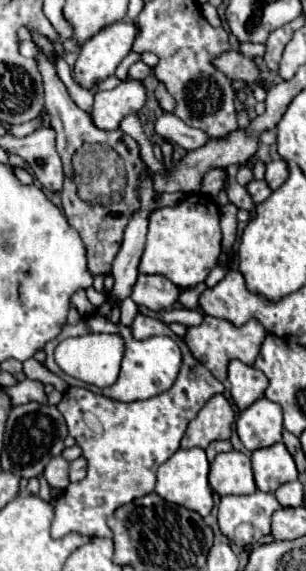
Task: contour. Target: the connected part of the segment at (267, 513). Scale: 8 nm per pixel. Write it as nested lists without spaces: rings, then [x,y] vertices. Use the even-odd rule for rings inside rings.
[[[256,491],[252,495],[228,495],[222,497],[218,507],[218,523],[228,539],[234,539],[234,529],[240,523],[252,523],[256,539],[270,533],[270,517],[280,509],[280,503],[272,493]]]

